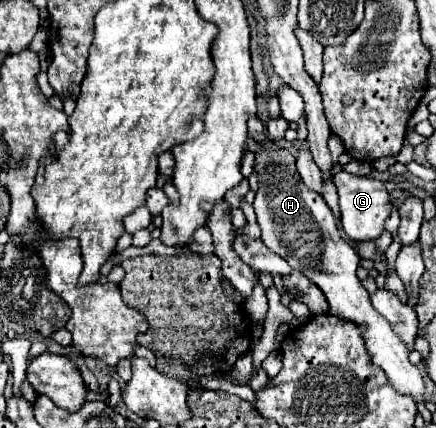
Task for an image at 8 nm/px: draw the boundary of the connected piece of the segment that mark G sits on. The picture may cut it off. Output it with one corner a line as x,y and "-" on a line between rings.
338,172
334,176
334,184
338,188
340,196
340,212
342,212
342,226
350,240
376,240
384,230
384,220
390,216
392,204
390,196
384,188
384,182
368,178
368,176
356,176
350,172

